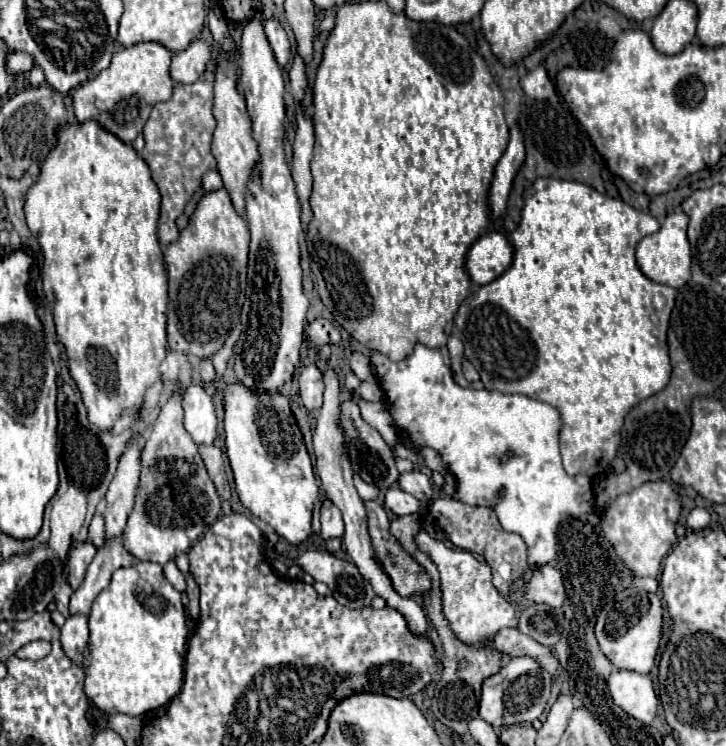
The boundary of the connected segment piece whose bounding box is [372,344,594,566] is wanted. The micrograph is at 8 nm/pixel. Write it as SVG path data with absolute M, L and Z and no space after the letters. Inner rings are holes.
M416 344L412 356L402 362L392 362L386 356L372 352L372 364L380 386L386 392L388 412L402 428L416 450L422 446L434 448L456 478L456 500L470 506L490 506L506 532L516 532L528 546L528 562L544 566L556 558L556 528L550 522L560 522L562 516L590 514L594 510L594 480L590 476L568 476L560 458L562 418L558 410L546 402L488 390L460 388L452 378L448 348L430 350Z

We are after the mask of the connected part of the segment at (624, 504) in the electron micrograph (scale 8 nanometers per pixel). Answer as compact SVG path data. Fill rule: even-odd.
M658 480L642 484L640 490L622 494L602 516L602 526L608 542L612 542L616 554L624 558L624 564L638 578L658 578L660 566L668 550L676 542L676 524L682 514L682 498L676 486Z

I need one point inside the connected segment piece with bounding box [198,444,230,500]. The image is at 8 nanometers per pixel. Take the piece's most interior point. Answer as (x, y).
(212, 456)

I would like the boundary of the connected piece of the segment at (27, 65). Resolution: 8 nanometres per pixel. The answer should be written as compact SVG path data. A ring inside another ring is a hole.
M8 54L6 56L6 68L10 74L20 76L32 68L32 58L28 58L28 54Z

